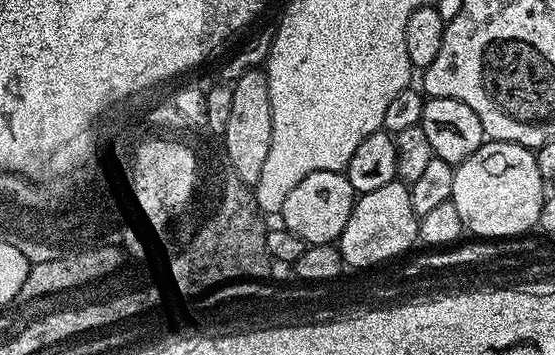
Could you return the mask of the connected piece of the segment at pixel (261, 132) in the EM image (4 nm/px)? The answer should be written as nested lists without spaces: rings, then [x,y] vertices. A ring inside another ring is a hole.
[[[251,68],[233,80],[232,112],[220,141],[243,185],[252,187],[262,180],[260,171],[264,168],[264,159],[268,159],[268,147],[272,143],[272,103],[268,99],[268,79],[261,68]]]

